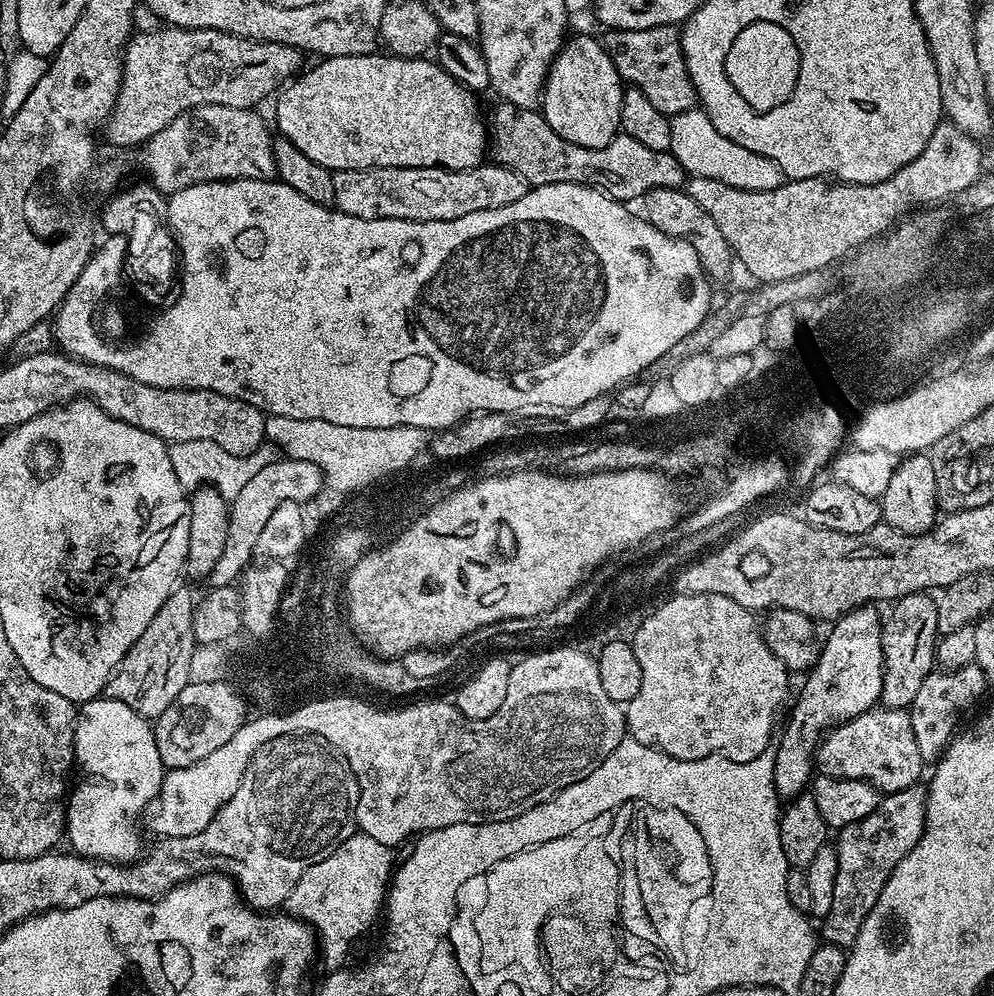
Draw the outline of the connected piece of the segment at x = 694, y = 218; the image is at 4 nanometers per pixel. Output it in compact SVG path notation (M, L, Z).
M655 188L642 197L643 204L644 219L649 220L666 235L675 240L684 240L692 246L705 272L713 281L719 282L727 278L728 271L731 270L732 264L734 265L732 247L726 242L726 238L722 238L722 230L718 230L714 218L710 218L710 214L706 214L706 210L702 210L702 206L698 206L698 202L694 202L694 198L690 198L687 191L678 188Z

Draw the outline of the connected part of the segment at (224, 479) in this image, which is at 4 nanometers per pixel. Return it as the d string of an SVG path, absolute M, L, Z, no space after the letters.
M195 439L189 442L171 443L168 447L170 462L174 467L179 484L186 490L195 490L199 487L216 487L229 504L234 498L238 498L239 491L246 486L265 466L273 465L281 459L282 453L279 446L274 443L265 442L260 444L258 450L250 455L234 455L222 446L214 442Z

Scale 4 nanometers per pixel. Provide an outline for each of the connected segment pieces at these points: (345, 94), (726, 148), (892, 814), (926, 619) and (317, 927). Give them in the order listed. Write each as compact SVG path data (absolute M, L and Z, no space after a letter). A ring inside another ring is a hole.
M380 55L330 56L316 62L309 72L301 71L279 93L279 135L302 150L306 158L314 158L318 166L332 172L355 168L451 168L467 172L485 163L490 133L485 117L480 117L477 97L446 74L435 59Z
M699 107L671 117L671 121L668 151L678 158L689 177L714 178L717 182L726 182L726 186L755 192L774 190L779 184L785 183L784 171L773 160L762 154L754 154L754 150L746 150L746 146L730 142L730 138L722 138L722 134L714 130L710 118Z
M920 784L887 793L879 806L866 814L866 818L850 822L850 826L835 833L838 872L834 874L834 896L830 901L830 910L822 918L821 924L824 925L818 928L823 943L835 944L845 950L852 947L886 878L924 832L925 799L926 792Z
M911 592L900 597L882 620L880 637L884 655L884 673L880 704L885 708L907 709L922 682L934 670L936 664L936 641L938 633L938 614L936 601L924 592Z
M359 830L352 833L334 854L314 862L294 886L286 902L287 915L303 920L316 933L318 956L325 969L345 967L352 943L371 926L376 915L381 915L386 904L386 893L394 871L393 849L377 842Z

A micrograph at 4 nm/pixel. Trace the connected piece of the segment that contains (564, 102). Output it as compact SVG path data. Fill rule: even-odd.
M576 36L567 41L552 69L542 93L544 121L566 142L587 148L604 148L621 131L620 103L624 88L607 47L592 36Z

